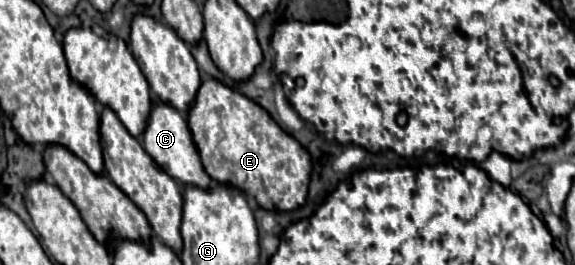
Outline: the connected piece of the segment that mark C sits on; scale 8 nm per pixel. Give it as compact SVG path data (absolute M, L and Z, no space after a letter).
M163 101L153 103L153 109L147 119L147 127L141 135L141 141L143 141L145 151L155 159L155 163L163 171L167 171L167 175L171 175L173 179L181 181L183 185L191 183L195 187L209 187L211 185L211 177L205 173L201 159L199 159L199 153L197 153L197 147L191 139L187 119L169 103L163 103Z

